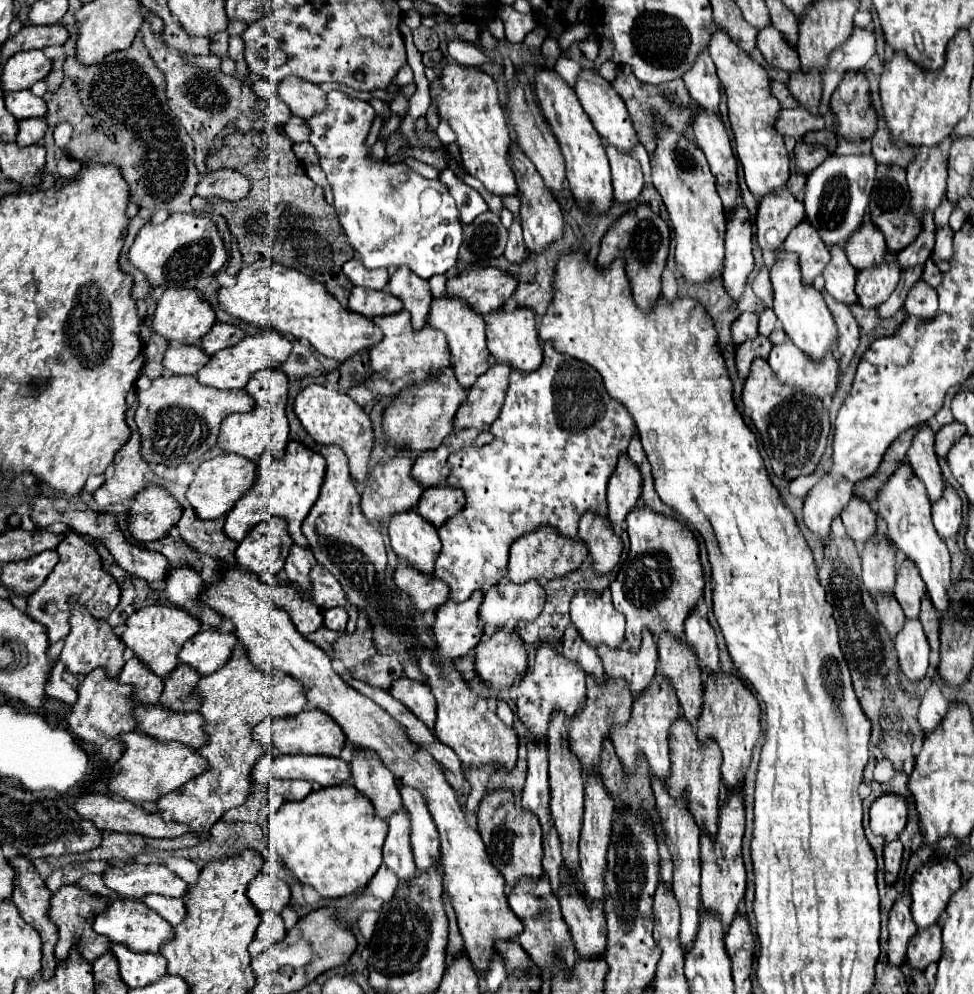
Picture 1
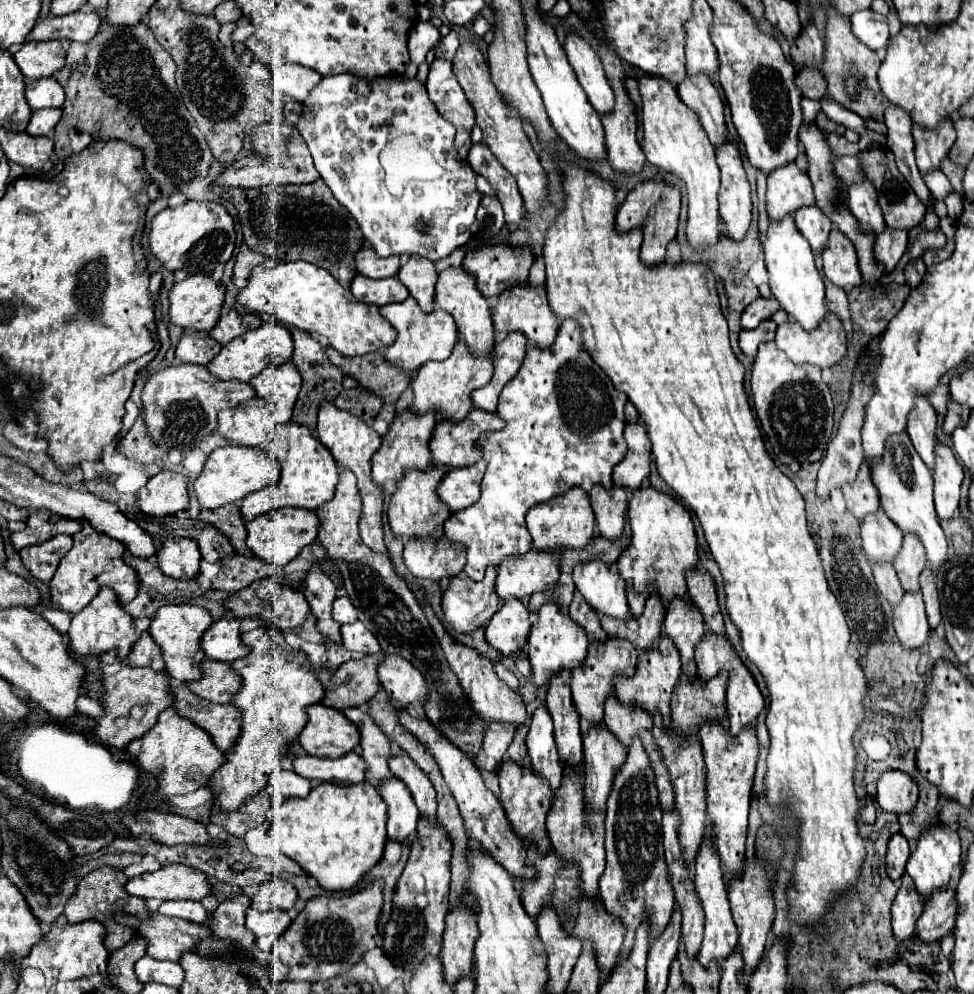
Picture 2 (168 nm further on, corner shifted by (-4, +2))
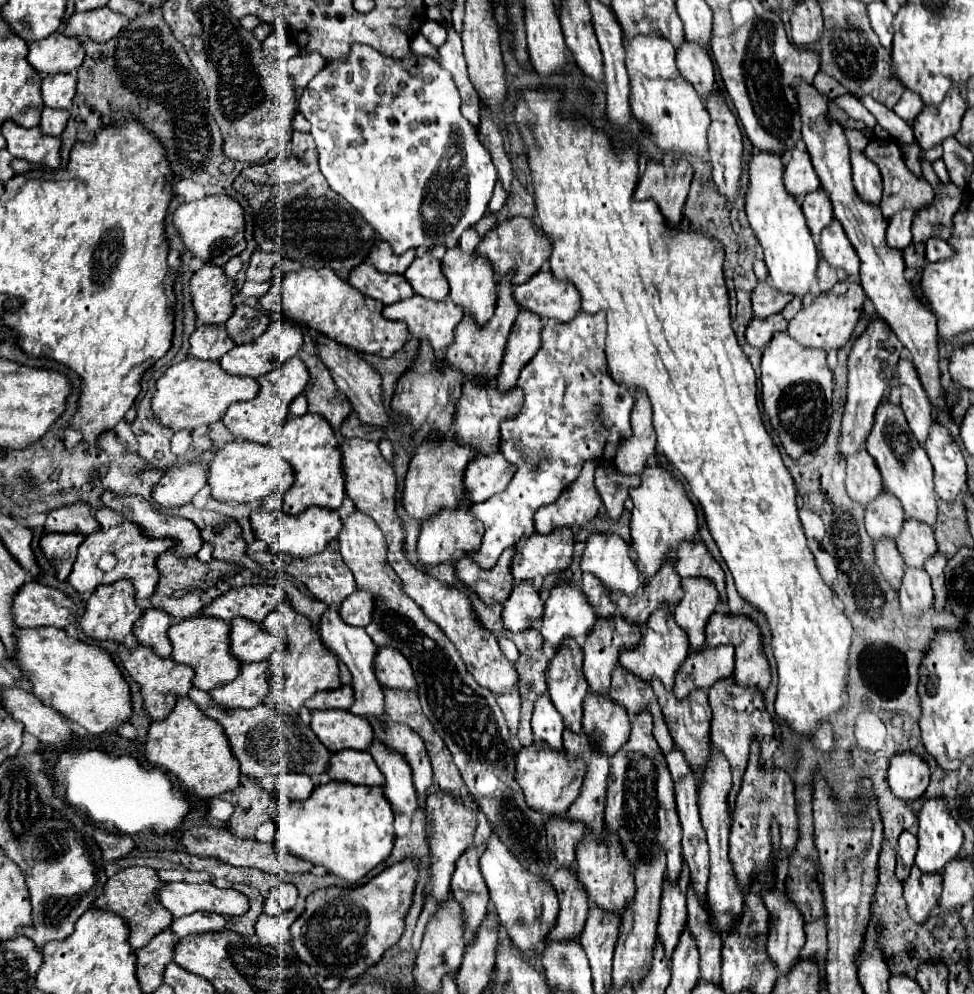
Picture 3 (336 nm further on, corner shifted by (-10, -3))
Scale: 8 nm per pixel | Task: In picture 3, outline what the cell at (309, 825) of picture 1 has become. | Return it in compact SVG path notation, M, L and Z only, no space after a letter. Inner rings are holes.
M282 774L276 780L274 792L278 797L274 818L277 831L273 842L276 852L288 852L324 866L330 874L350 884L356 884L364 874L390 856L394 846L394 814L382 796L380 786L370 788L328 782L314 788L310 776ZM278 794L288 797L281 798Z

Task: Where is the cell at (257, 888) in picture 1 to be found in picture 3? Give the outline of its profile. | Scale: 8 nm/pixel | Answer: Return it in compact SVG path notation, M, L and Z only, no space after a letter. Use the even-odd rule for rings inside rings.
M284 882L284 884L270 890L270 894L264 902L264 912L270 914L270 916L282 914L286 910L292 910L296 906L296 900L298 900L296 886L290 884L290 882Z

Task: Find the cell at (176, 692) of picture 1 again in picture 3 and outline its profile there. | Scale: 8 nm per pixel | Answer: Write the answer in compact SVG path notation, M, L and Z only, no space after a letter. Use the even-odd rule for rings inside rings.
M266 660L242 664L238 676L228 684L210 690L210 696L226 708L252 708L260 704L264 694L270 690L270 684L266 680L266 668Z

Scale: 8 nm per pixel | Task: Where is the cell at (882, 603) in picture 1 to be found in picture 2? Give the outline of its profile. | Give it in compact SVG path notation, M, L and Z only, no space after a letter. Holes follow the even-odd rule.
M874 563L872 571L874 571L874 581L876 581L880 593L890 601L890 605L896 605L902 599L904 589L900 585L900 579L898 579L892 563Z

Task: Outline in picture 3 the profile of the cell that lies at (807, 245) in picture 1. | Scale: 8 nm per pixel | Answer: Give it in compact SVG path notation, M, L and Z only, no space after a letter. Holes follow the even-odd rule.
M820 188L818 192L814 192L814 194L810 194L810 196L804 198L802 212L806 216L806 222L808 222L810 234L814 238L814 244L820 246L820 232L830 226L830 220L834 220L830 198Z

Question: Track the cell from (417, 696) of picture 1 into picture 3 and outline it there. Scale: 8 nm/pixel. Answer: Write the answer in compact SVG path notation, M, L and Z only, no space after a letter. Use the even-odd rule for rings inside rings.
M380 648L374 664L376 664L376 678L384 688L404 692L412 692L416 688L416 678L408 660L396 650Z

